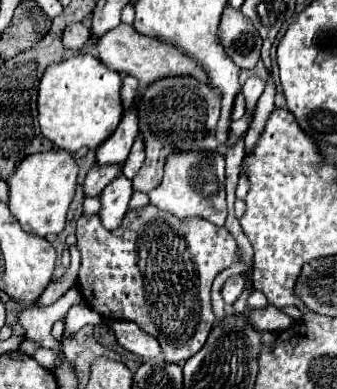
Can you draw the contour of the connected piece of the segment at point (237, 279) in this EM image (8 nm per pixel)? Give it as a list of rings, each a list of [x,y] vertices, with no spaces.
[[[233,275],[233,277],[229,277],[229,279],[223,283],[221,295],[223,295],[223,299],[225,299],[227,305],[233,305],[233,303],[237,301],[237,297],[239,297],[241,291],[243,291],[243,285],[245,285],[243,275]]]

